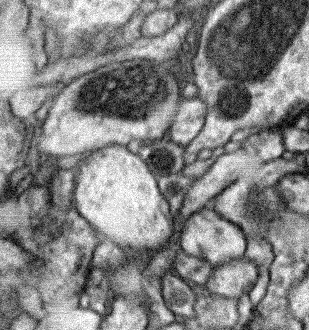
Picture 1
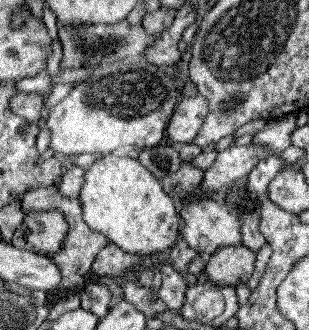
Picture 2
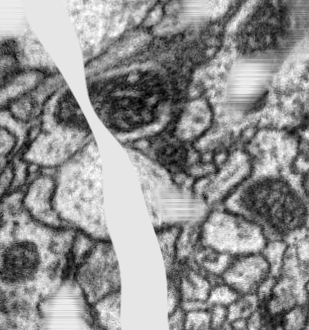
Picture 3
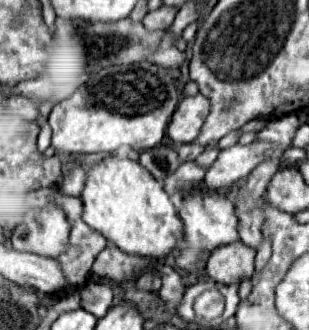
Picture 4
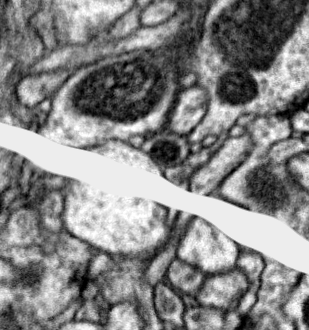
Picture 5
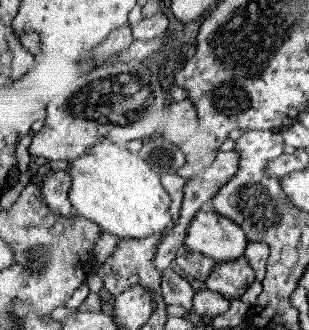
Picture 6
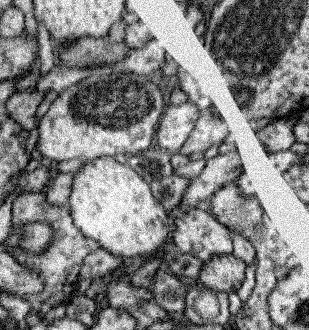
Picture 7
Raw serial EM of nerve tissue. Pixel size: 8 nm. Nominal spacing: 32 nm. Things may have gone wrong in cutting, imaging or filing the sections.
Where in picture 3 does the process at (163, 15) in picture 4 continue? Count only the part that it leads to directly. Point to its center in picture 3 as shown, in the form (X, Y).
(171, 27)

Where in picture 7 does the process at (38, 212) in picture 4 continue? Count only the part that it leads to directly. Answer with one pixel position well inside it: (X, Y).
(37, 236)

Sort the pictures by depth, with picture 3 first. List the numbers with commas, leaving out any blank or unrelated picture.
3, 6, 5, 1, 7, 2, 4

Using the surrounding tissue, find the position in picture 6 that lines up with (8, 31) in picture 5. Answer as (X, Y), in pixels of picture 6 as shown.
(0, 50)

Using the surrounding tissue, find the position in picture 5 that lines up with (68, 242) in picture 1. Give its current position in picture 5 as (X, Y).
(61, 259)

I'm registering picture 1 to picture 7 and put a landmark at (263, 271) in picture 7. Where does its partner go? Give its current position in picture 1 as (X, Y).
(279, 267)

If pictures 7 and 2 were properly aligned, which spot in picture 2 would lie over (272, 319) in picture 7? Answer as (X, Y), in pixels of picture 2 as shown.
(285, 311)

